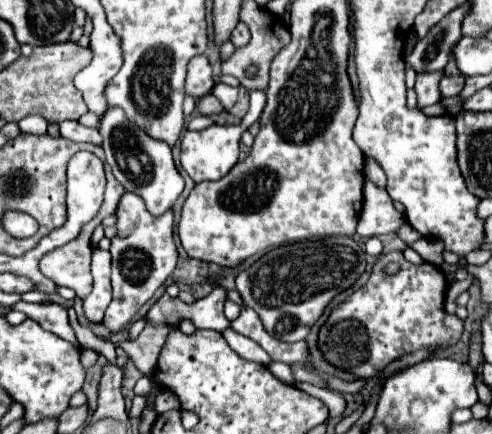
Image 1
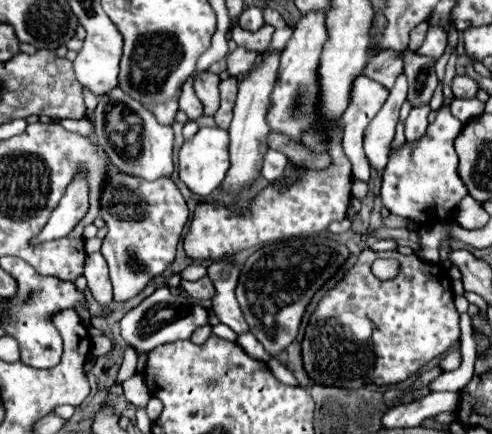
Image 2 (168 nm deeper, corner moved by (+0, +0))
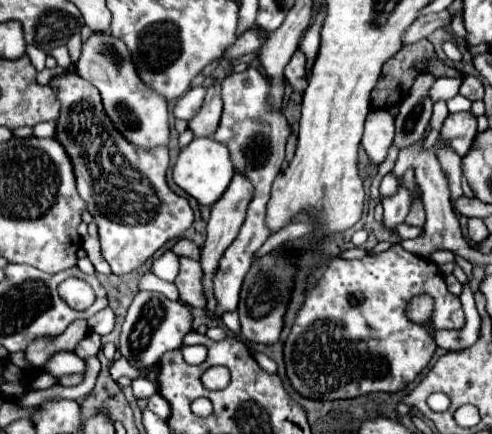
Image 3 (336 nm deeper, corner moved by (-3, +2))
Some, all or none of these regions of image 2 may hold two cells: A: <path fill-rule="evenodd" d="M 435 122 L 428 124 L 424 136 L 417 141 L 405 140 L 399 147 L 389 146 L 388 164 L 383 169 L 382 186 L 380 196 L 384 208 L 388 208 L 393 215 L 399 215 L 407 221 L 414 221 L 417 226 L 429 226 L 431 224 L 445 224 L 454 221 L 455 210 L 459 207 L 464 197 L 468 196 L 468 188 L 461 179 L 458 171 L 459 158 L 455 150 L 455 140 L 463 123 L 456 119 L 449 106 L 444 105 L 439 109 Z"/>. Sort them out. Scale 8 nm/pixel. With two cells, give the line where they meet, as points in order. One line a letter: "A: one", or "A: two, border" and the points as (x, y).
A: one

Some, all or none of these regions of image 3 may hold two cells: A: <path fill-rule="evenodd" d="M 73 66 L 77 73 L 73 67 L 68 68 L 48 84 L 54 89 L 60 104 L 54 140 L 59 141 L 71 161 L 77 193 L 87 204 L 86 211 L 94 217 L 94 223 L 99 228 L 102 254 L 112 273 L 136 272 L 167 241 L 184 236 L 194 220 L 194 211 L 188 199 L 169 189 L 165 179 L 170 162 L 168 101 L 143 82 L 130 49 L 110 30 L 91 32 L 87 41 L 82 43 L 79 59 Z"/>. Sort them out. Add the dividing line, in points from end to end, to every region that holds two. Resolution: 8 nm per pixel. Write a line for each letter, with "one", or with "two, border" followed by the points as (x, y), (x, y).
A: two, border (77, 72), (97, 89), (112, 124), (130, 142), (145, 147), (167, 146)

